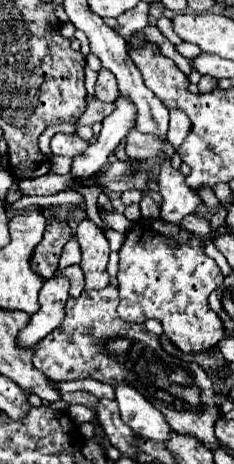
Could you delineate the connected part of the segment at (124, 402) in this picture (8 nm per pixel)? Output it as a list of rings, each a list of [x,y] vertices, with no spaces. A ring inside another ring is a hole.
[[[117,383],[115,399],[123,421],[131,425],[137,437],[163,443],[169,439],[169,425],[165,425],[165,417],[161,417],[161,413],[157,413],[157,409],[153,409],[153,405],[137,389]]]

